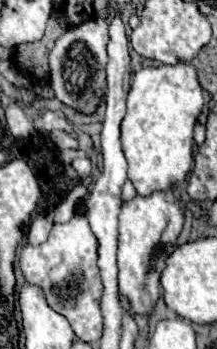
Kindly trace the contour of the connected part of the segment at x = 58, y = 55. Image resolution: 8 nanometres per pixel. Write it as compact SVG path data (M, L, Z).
M93 17L87 23L81 23L77 27L71 27L65 35L61 35L55 43L55 47L49 53L49 67L51 67L51 87L55 91L55 97L83 113L91 115L97 111L99 103L103 101L107 93L107 43L109 43L109 25L107 21Z

